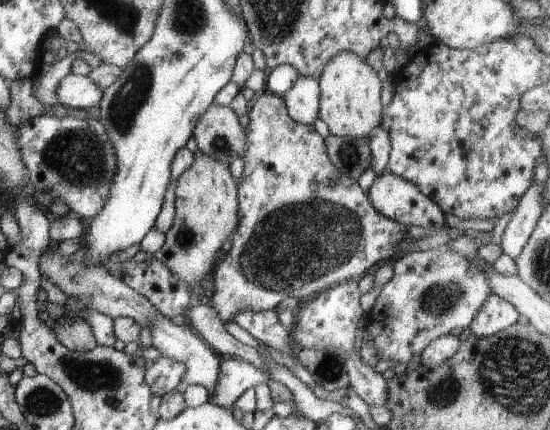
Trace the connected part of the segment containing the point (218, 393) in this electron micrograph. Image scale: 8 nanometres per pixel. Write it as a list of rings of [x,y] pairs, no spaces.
[[[225,357],[220,367],[220,379],[210,395],[210,401],[222,408],[230,408],[244,391],[266,384],[271,378],[266,371],[239,358]]]

